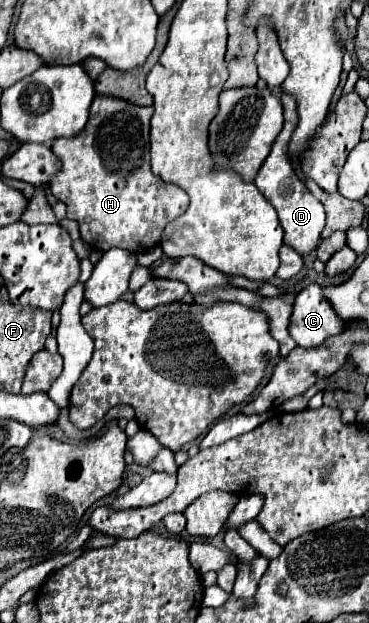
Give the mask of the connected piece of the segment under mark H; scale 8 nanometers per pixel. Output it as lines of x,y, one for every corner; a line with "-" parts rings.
95,96
83,132
75,138
57,138
51,146
61,160
61,170
53,174
49,192
67,204
67,218
79,222
81,240
93,250
105,252
113,246
137,254
149,250
159,244
163,228
189,206
187,194
179,186
163,182
149,166
151,114
151,106

